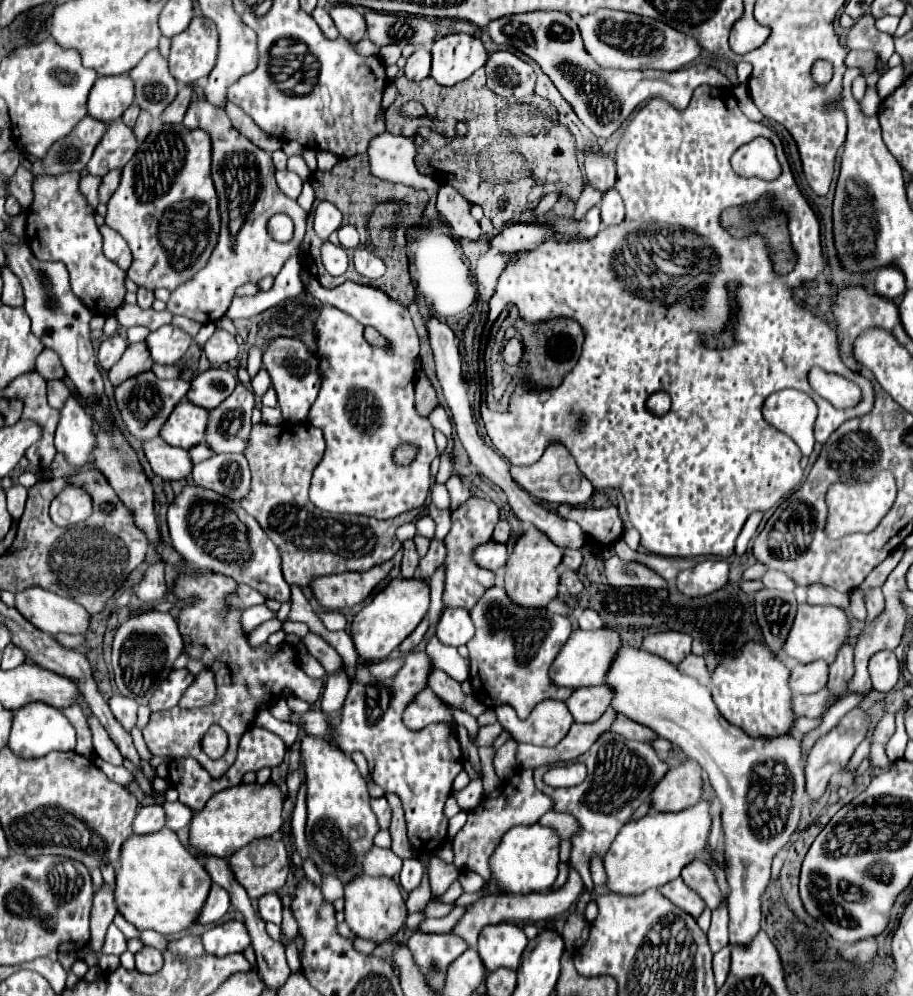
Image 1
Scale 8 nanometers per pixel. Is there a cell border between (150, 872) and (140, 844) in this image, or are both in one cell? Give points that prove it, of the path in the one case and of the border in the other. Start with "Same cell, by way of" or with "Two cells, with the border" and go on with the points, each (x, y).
Same cell, by way of (144, 869)

